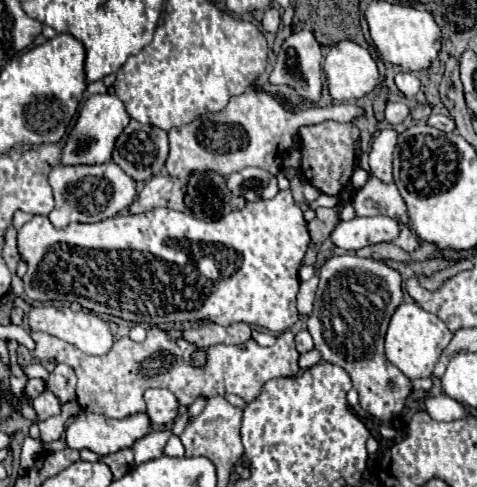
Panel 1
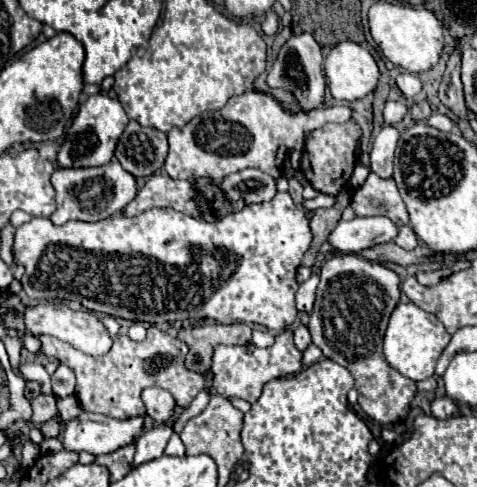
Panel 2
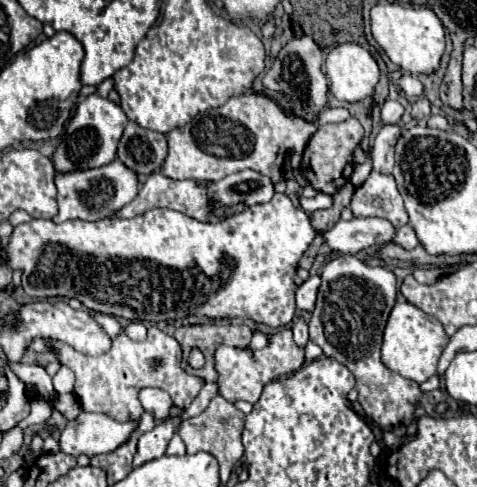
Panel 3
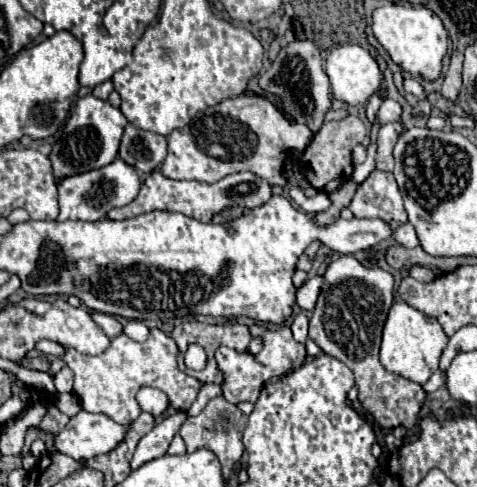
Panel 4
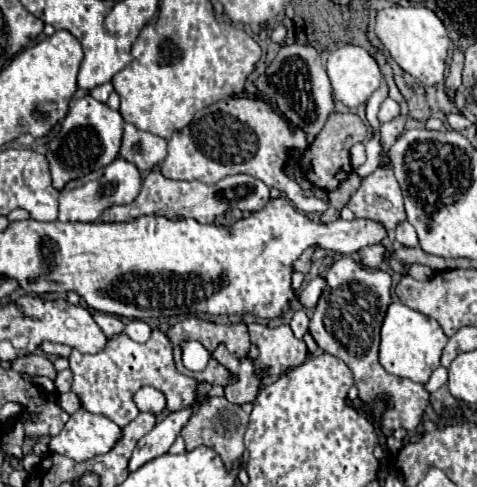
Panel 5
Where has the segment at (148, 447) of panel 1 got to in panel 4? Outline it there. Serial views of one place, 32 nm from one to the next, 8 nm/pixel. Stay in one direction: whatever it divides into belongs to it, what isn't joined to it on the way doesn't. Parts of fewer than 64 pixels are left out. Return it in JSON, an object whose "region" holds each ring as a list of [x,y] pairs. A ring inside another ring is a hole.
{"region":[[[184,410],[162,418],[154,426],[152,432],[148,432],[146,436],[140,438],[140,442],[136,446],[136,452],[134,452],[134,458],[130,462],[130,468],[136,470],[136,468],[140,468],[146,462],[164,456],[168,446],[170,446],[170,442],[172,442],[172,438],[178,434],[178,430],[180,430],[180,426],[184,424],[186,418],[188,418],[188,414]]]}

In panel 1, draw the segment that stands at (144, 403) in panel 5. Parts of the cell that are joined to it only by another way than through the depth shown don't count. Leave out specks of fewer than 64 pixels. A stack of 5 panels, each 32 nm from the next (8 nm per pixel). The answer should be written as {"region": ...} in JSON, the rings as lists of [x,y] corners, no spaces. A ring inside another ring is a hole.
{"region":[[[150,388],[144,392],[144,400],[148,406],[148,416],[152,424],[156,426],[170,426],[178,414],[178,404],[176,396],[172,392],[162,390],[162,388]]]}

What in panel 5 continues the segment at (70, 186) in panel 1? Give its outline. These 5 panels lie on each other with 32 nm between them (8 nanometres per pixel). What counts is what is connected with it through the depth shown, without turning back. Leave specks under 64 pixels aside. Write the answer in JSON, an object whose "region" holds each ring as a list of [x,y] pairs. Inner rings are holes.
{"region":[[[116,158],[114,164],[108,164],[102,170],[90,172],[88,176],[80,180],[72,180],[72,184],[68,184],[64,192],[60,192],[58,220],[60,222],[94,222],[100,218],[100,212],[104,212],[104,208],[110,208],[112,204],[132,202],[136,198],[136,192],[140,192],[140,184],[142,184],[140,170],[124,158]]]}

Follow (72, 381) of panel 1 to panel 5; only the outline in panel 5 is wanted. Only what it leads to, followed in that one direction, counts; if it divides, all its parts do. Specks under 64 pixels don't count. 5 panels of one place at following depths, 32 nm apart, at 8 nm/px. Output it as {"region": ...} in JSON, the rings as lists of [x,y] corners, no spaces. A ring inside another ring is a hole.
{"region":[[[62,370],[58,372],[58,378],[56,378],[56,390],[58,392],[68,392],[72,388],[72,372],[70,370]]]}

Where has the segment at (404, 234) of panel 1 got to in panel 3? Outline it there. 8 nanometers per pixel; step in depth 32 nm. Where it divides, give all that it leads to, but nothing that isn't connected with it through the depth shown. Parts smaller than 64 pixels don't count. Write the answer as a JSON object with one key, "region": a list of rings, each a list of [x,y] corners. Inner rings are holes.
{"region":[[[410,224],[400,226],[400,228],[396,230],[394,242],[400,244],[402,248],[406,248],[406,250],[412,250],[412,248],[416,248],[416,246],[420,244],[420,242],[418,242],[418,236],[416,236],[416,232],[414,232],[414,228],[412,228]]]}

